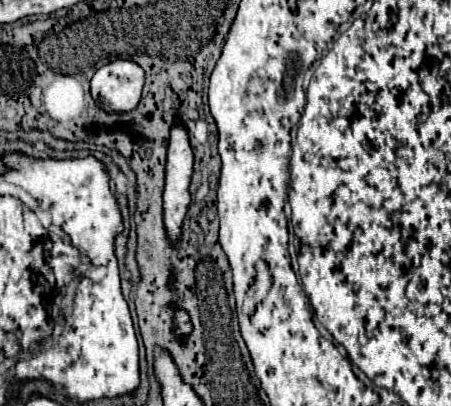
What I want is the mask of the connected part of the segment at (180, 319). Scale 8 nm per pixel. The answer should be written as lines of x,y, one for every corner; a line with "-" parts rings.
180,309
180,311
176,311
174,319
176,319
176,337
184,339
190,333
190,329
192,329
190,317
188,317
188,313
184,309

